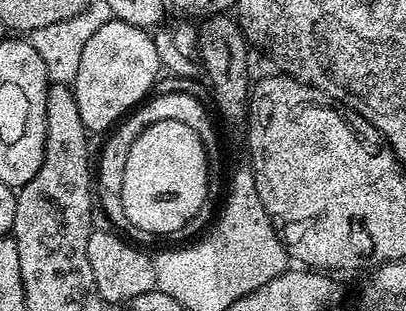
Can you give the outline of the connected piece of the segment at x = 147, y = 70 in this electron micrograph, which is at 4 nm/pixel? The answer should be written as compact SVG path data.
M108 18L88 39L87 46L80 55L78 73L71 83L75 102L79 105L79 118L83 118L83 126L93 134L108 133L122 116L132 112L154 91L153 83L158 83L160 66L155 42L146 29L131 26L131 22Z

